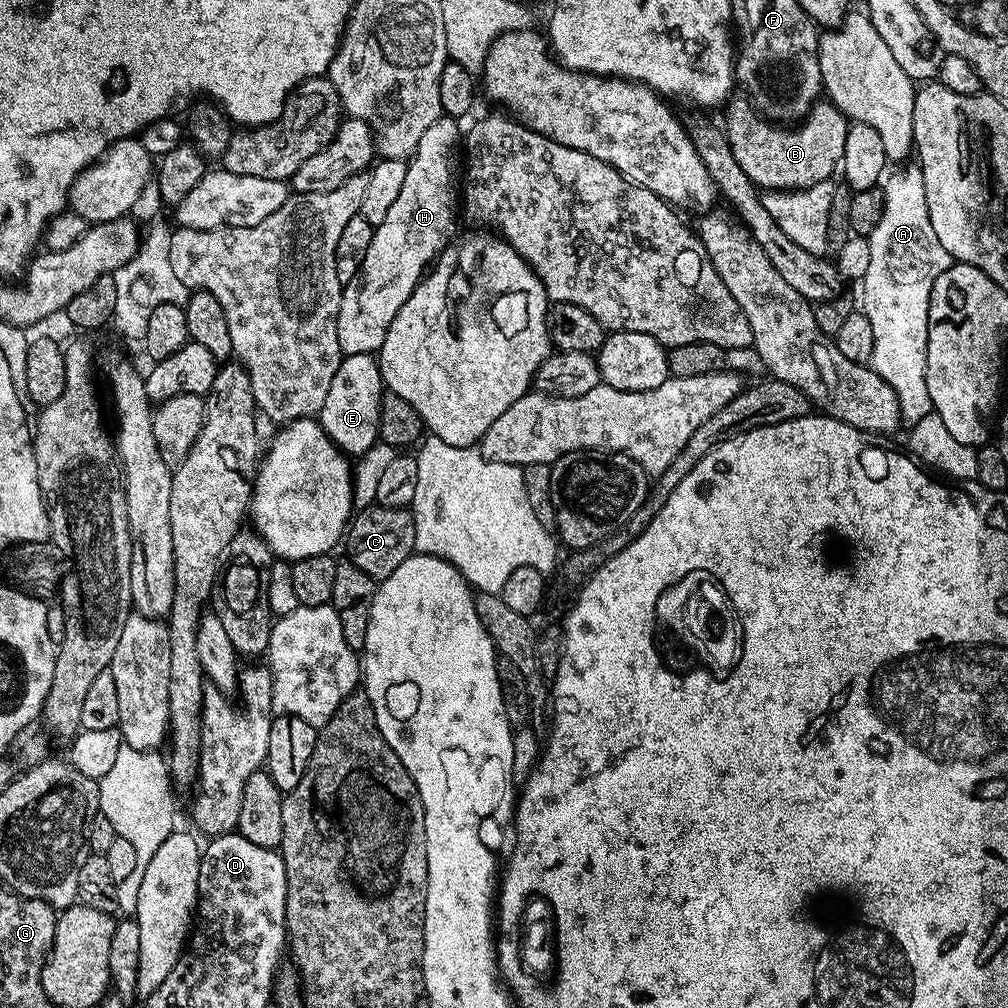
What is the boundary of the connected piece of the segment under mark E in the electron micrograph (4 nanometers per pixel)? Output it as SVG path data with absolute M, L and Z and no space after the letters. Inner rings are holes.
M363 352L344 356L338 366L338 374L330 382L326 402L320 407L318 423L332 443L341 452L352 458L359 458L370 450L382 432L382 403L380 395L385 395L384 380L380 376L380 366L375 355Z

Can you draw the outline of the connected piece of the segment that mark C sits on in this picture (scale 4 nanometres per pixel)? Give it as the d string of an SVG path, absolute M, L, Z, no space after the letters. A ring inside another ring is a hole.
M371 506L359 509L353 515L346 529L346 544L348 540L347 559L358 570L370 574L374 582L390 578L394 570L404 561L405 556L411 556L415 546L415 522L408 508L382 508Z

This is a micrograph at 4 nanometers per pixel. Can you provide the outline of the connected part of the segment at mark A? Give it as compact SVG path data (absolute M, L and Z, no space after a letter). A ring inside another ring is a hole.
M919 166L904 168L901 172L889 171L882 180L884 209L878 226L867 235L870 248L870 266L862 279L864 304L862 310L874 326L874 350L870 367L894 390L900 407L900 419L914 425L932 411L930 390L926 390L926 354L928 353L928 307L930 294L938 274L954 263L951 254L938 242L934 226L930 224L930 210L926 206L926 190Z

